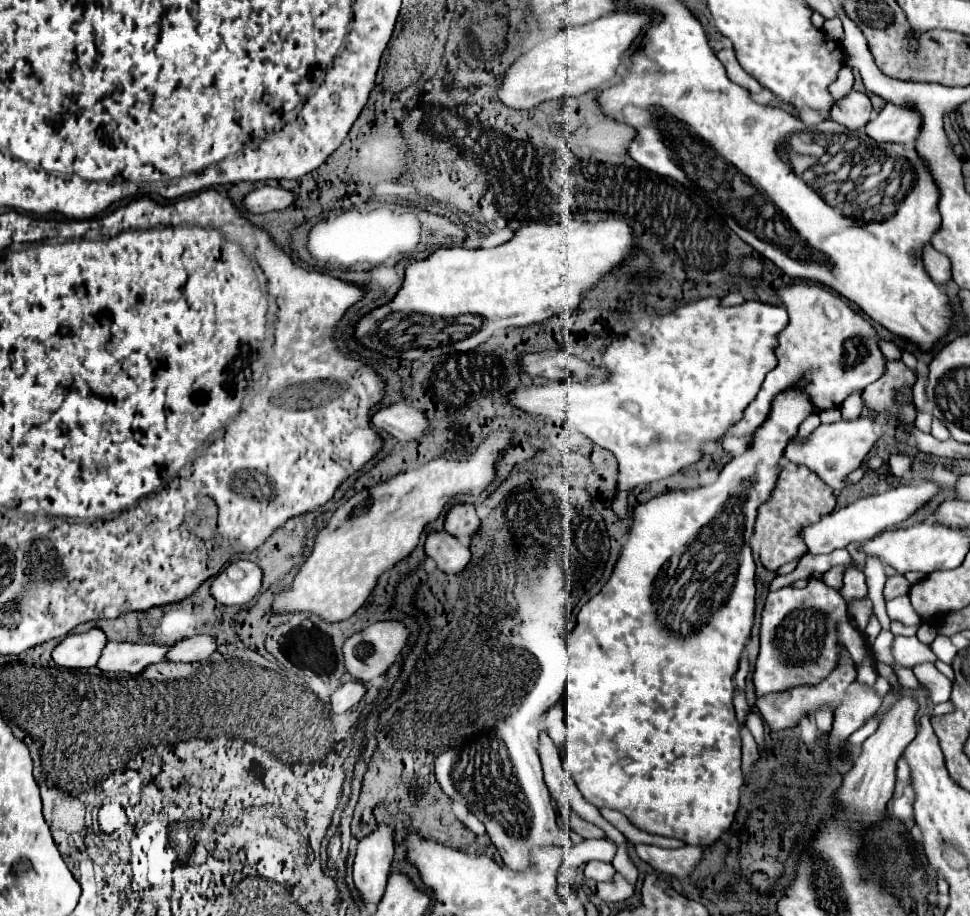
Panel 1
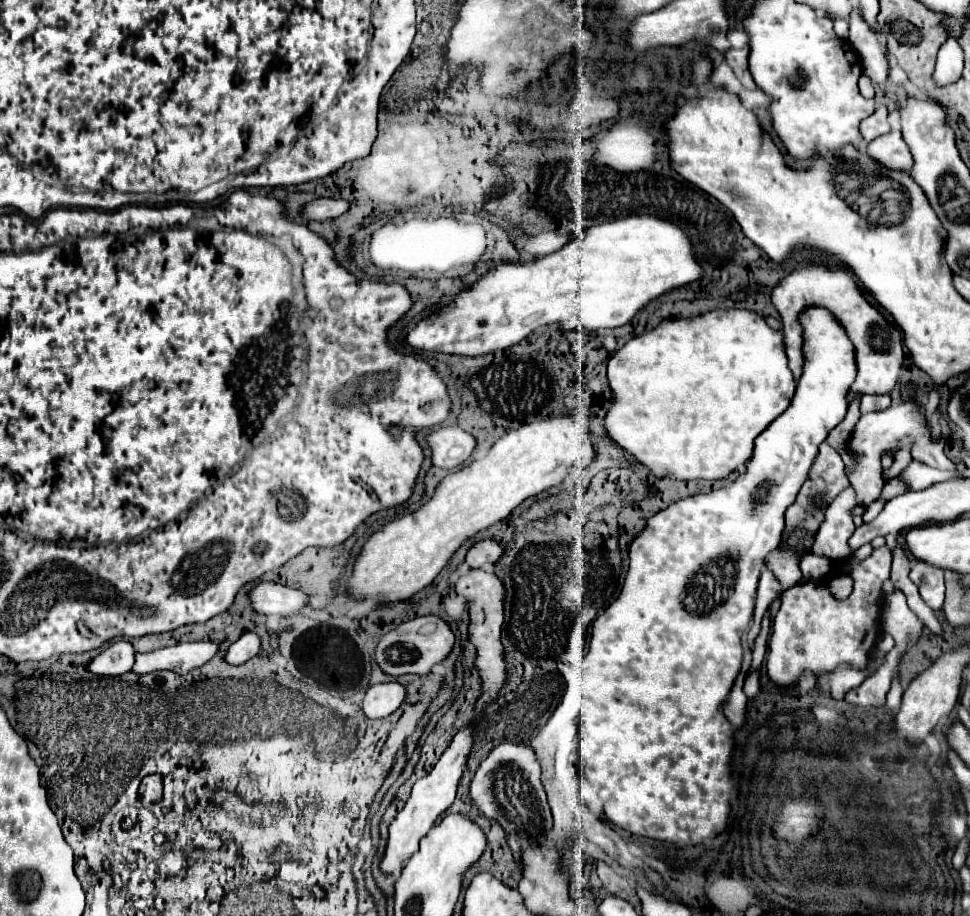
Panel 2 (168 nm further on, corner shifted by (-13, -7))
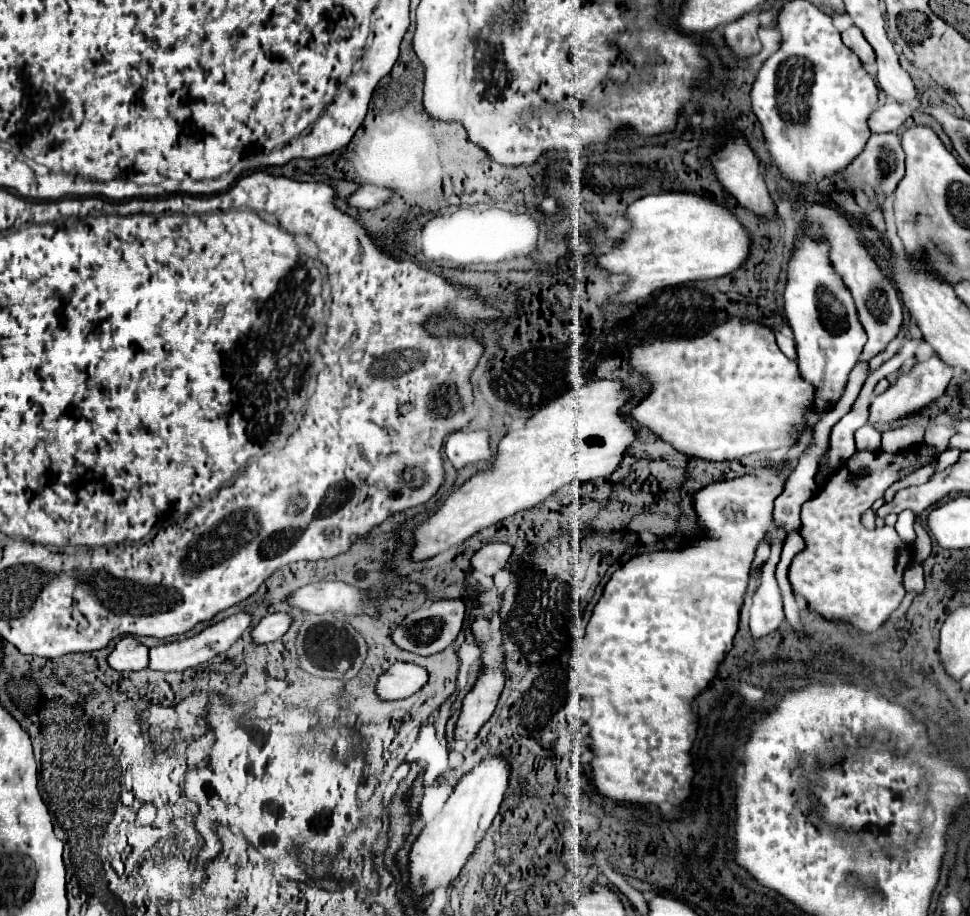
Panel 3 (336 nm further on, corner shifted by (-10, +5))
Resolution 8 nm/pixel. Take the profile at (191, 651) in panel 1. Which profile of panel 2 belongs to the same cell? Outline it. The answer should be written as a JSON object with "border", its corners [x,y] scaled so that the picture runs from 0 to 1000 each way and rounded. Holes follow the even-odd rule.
{"border":[[[257,690],[257,692],[251,692],[234,707],[230,721],[236,725],[251,725],[257,718],[261,718],[265,712],[267,712],[267,694]]]}

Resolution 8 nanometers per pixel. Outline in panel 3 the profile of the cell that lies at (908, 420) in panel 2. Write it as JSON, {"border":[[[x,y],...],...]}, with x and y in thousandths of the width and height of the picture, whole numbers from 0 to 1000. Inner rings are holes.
{"border":[[[961,386],[955,395],[948,395],[944,400],[940,400],[940,404],[932,410],[928,410],[922,419],[915,421],[915,426],[911,426],[909,430],[905,430],[899,437],[897,443],[897,461],[899,463],[918,463],[924,461],[928,456],[934,456],[940,450],[948,450],[951,445],[955,445],[961,437],[965,437],[967,432],[973,430],[975,421],[979,419],[984,408],[984,402],[973,397],[967,386]]]}

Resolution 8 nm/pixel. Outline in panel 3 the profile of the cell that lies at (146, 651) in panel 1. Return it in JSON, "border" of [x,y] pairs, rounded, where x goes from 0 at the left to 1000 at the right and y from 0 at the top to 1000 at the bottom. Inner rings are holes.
{"border":[[[245,668],[245,670],[239,670],[237,675],[233,675],[233,677],[225,679],[225,681],[214,683],[204,694],[155,707],[155,729],[165,731],[165,734],[184,734],[184,731],[202,729],[204,725],[216,723],[225,714],[231,714],[258,686],[258,681],[260,681],[260,670],[258,668]]]}

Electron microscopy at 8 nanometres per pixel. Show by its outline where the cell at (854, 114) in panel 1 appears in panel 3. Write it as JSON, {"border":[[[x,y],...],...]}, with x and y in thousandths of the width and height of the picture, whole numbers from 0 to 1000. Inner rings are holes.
{"border":[[[926,114],[907,116],[895,131],[899,144],[924,144],[936,131],[936,124]]]}

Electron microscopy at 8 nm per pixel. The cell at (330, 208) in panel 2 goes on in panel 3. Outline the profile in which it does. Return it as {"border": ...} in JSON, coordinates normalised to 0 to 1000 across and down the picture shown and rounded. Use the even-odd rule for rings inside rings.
{"border":[[[373,203],[367,212],[361,214],[361,225],[365,227],[375,227],[375,229],[386,229],[390,225],[396,225],[404,216],[402,205],[390,205],[390,203]]]}

